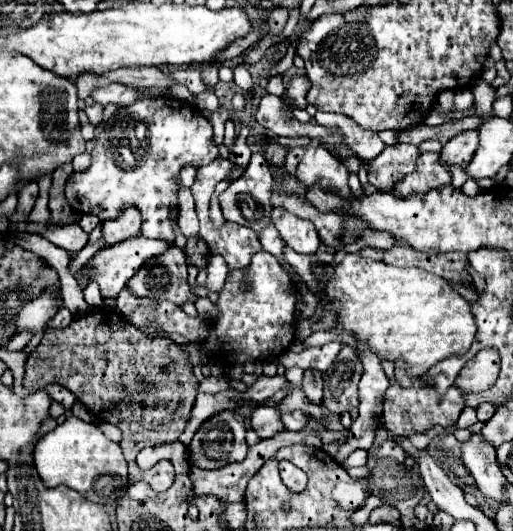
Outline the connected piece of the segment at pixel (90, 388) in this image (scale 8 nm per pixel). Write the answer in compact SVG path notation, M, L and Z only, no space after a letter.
M108 307L92 309L88 315L74 319L66 329L46 331L40 345L28 355L22 385L28 389L34 389L34 387L44 387L48 383L58 383L58 385L66 387L98 419L108 421L122 431L120 447L128 461L128 479L130 481L140 481L144 475L144 471L140 471L140 467L134 465L134 457L138 455L136 447L138 447L138 451L144 449L138 425L146 425L144 431L148 431L148 435L150 435L148 445L176 441L190 419L190 411L192 411L192 405L196 399L196 387L198 387L198 379L194 377L192 365L188 361L188 351L182 351L180 345L176 345L172 339L146 337L140 329L136 329L122 315L114 313Z

